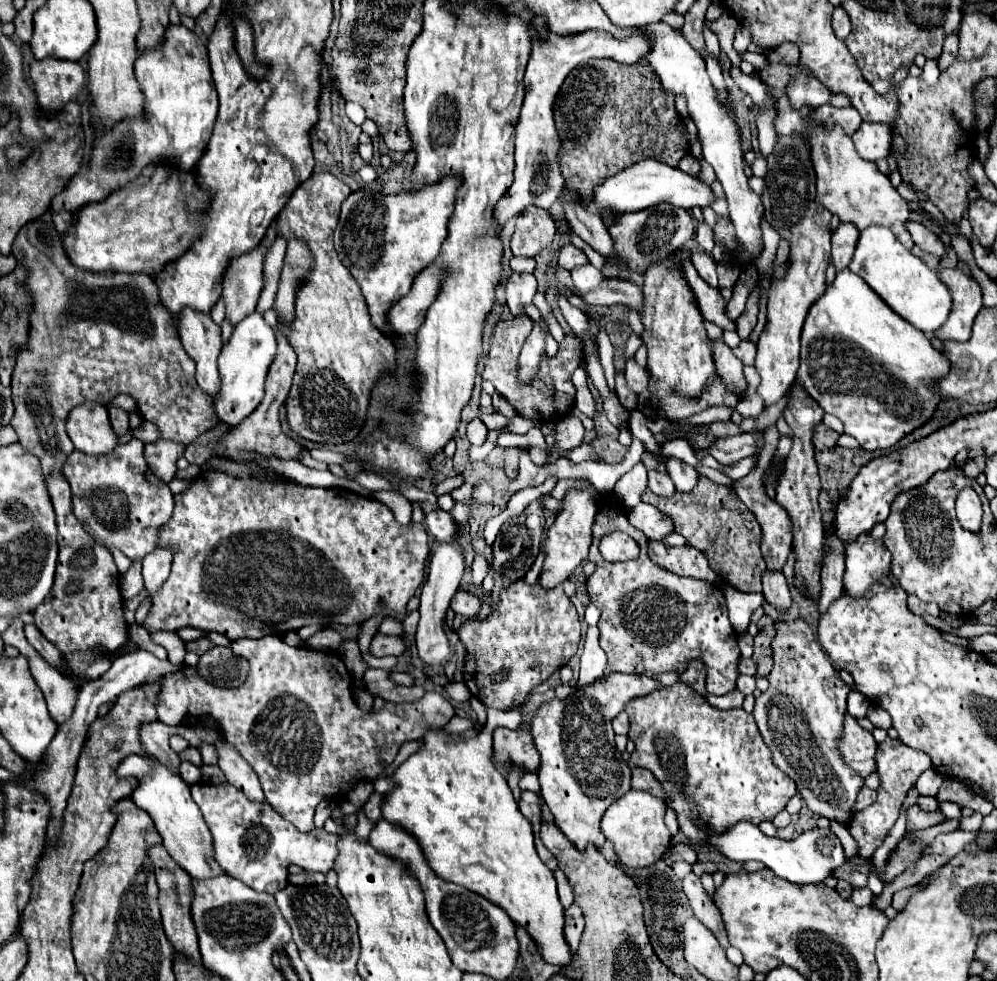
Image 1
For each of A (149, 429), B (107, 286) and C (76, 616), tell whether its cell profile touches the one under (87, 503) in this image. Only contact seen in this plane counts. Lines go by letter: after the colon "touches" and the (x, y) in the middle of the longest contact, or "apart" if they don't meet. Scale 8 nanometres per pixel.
A: touches (139, 439)
B: touches (65, 461)
C: touches (78, 519)

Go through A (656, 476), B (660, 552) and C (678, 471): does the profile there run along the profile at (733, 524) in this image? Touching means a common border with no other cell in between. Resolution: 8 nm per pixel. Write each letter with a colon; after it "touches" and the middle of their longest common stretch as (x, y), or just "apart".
A: touches (659, 494)
B: touches (706, 558)
C: touches (689, 490)

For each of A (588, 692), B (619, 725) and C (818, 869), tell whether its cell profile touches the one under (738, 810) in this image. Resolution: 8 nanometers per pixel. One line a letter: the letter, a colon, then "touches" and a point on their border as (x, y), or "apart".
A: touches (641, 695)
B: touches (629, 721)
C: touches (733, 826)

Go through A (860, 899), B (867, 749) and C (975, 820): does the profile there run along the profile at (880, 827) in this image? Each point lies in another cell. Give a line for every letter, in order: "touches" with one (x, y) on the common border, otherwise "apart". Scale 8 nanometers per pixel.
A: apart
B: touches (874, 758)
C: apart

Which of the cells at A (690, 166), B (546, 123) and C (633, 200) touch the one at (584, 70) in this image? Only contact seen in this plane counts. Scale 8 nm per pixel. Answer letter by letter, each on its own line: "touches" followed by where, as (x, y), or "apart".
A: touches (681, 158)
B: touches (558, 93)
C: touches (630, 165)

